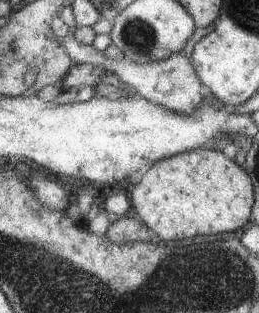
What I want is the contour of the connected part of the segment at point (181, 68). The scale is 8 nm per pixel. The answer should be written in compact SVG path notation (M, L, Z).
M51 32L51 37L53 41L62 45L62 48L66 51L66 54L68 54L73 63L93 64L94 66L103 68L106 72L116 74L121 82L135 90L135 94L166 110L170 109L179 115L191 115L202 104L203 98L198 91L200 81L196 76L191 62L188 62L182 50L167 56L161 61L137 65L126 60L115 61L105 58L102 52L97 51L91 44L84 46L73 36L58 39Z

